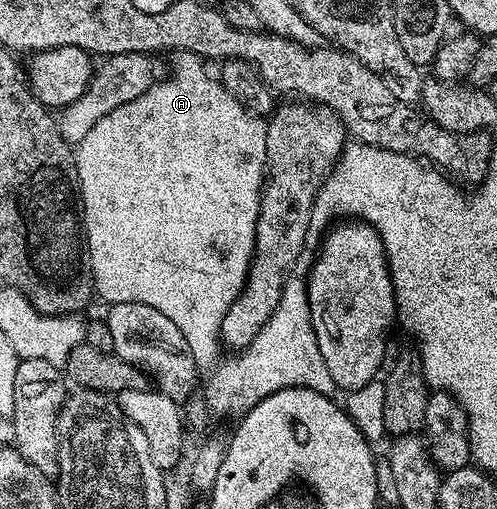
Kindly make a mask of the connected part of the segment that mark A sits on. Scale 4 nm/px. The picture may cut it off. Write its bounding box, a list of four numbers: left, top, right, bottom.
[74,50,266,368]

